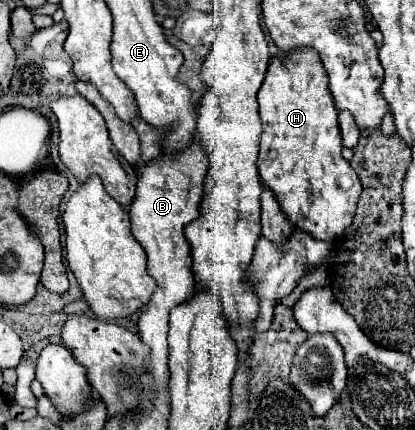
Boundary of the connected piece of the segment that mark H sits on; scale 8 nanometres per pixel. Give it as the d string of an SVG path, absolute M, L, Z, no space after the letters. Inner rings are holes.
M311 50L273 58L257 100L263 122L257 168L263 186L275 194L295 230L317 240L335 242L353 222L361 182L341 156L337 108L331 102L331 94L327 94L323 66L319 66Z

